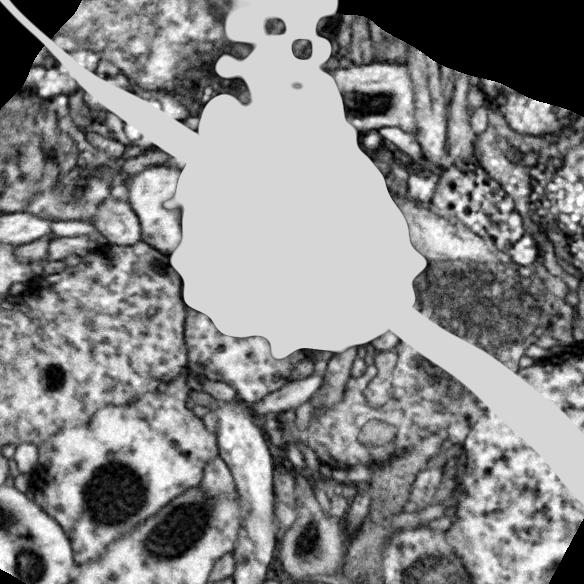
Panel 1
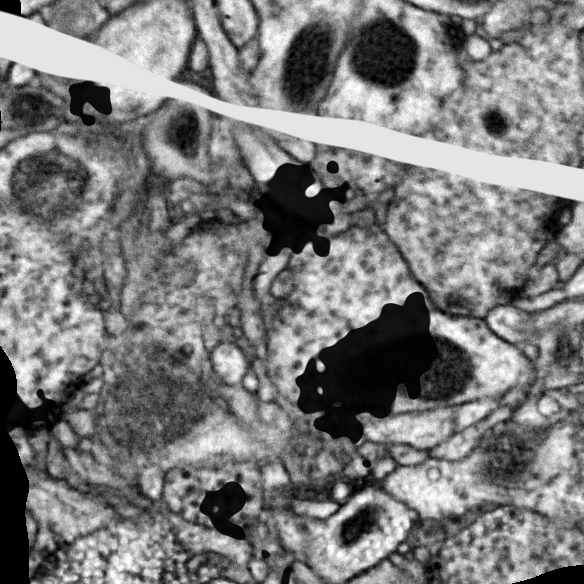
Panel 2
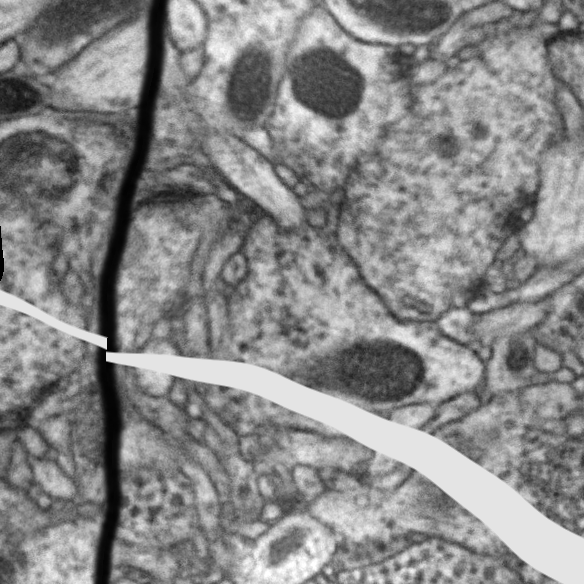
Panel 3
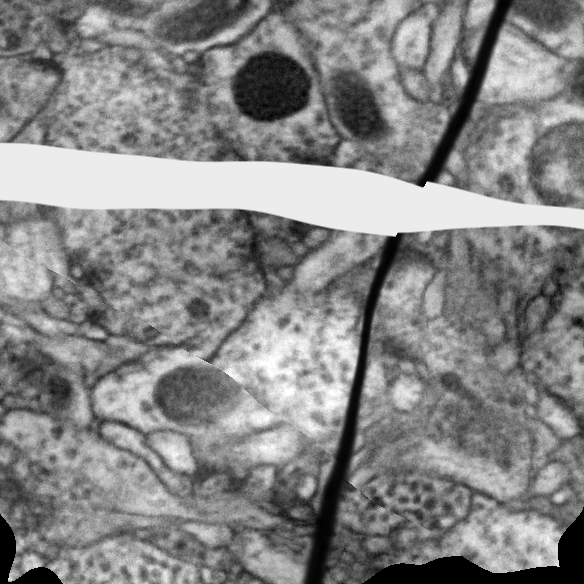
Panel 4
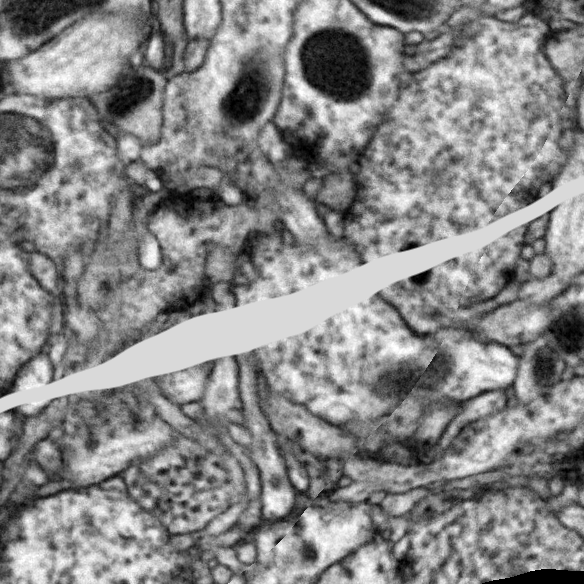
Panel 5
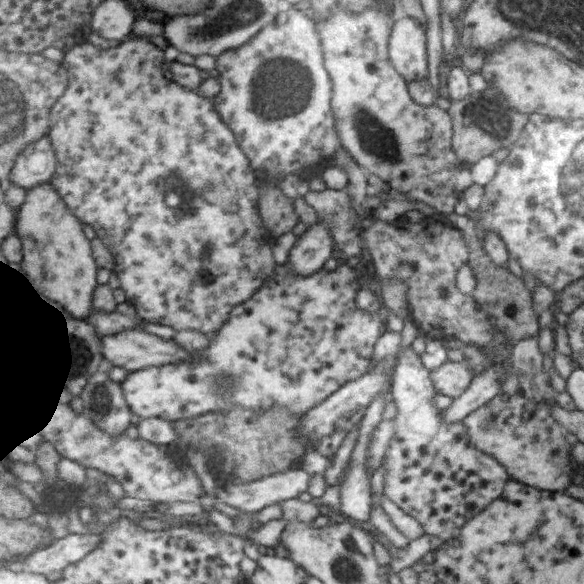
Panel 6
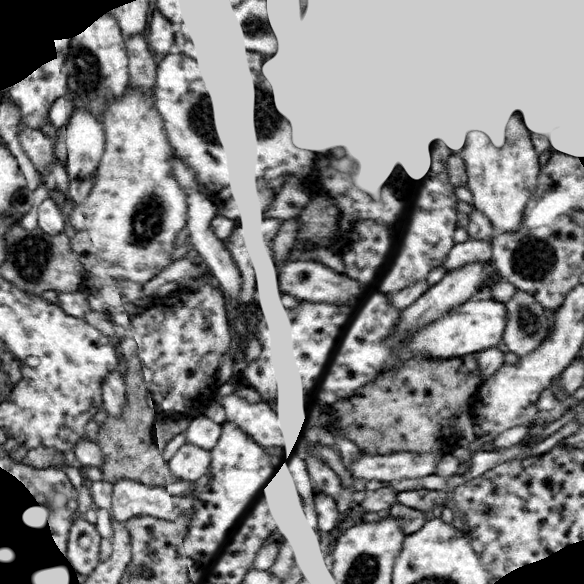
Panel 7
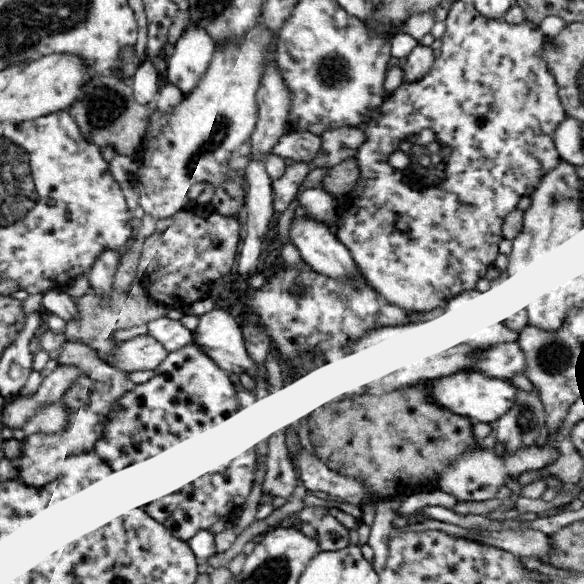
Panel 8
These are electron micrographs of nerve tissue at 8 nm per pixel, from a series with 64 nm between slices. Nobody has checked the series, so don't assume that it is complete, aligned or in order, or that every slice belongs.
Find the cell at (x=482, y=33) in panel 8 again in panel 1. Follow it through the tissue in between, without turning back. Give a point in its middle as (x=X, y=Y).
(x=97, y=332)

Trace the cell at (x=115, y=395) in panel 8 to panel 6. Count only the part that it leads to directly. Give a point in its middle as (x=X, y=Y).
(x=517, y=428)

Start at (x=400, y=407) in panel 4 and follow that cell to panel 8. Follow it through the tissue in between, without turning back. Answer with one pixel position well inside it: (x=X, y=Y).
(x=142, y=353)

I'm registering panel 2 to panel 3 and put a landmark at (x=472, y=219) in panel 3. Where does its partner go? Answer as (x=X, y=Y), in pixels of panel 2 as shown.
(x=513, y=221)

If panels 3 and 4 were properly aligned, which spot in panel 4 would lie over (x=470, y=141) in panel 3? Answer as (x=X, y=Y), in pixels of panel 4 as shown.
(x=135, y=147)

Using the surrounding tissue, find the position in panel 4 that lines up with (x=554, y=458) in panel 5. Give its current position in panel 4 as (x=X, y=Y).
(x=49, y=501)

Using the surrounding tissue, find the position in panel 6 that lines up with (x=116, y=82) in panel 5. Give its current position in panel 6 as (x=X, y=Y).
(x=498, y=106)

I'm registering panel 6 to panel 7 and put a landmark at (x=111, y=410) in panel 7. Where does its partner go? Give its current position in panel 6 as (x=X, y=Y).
(x=506, y=277)

